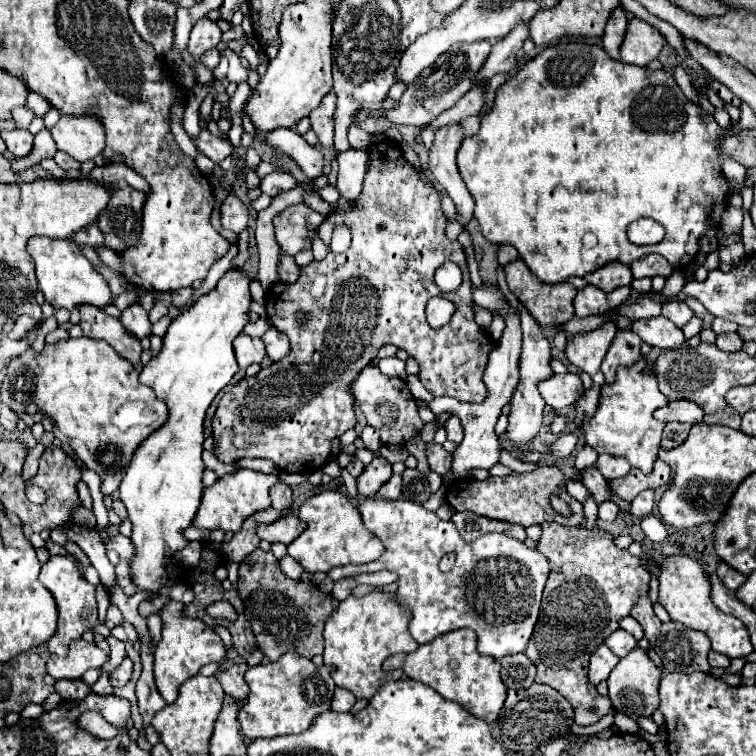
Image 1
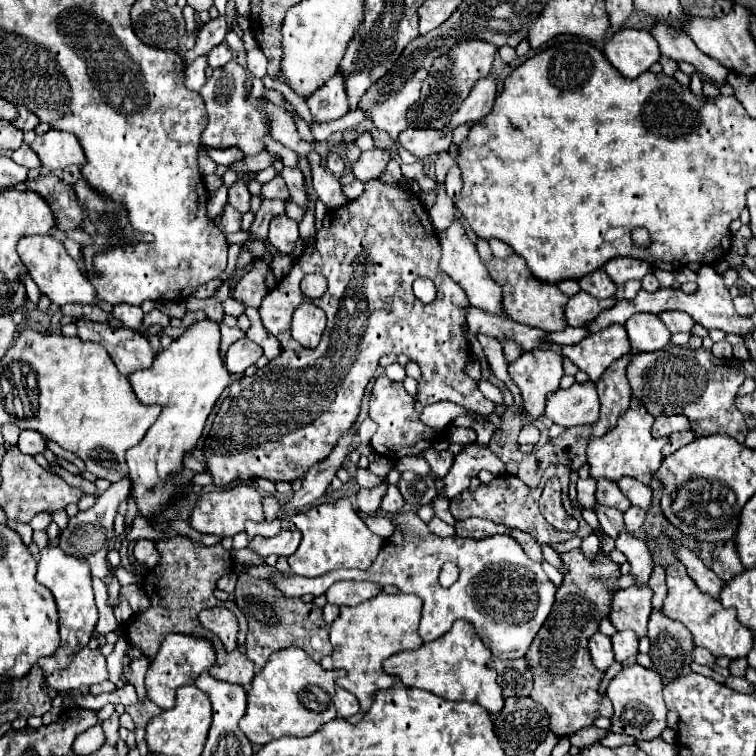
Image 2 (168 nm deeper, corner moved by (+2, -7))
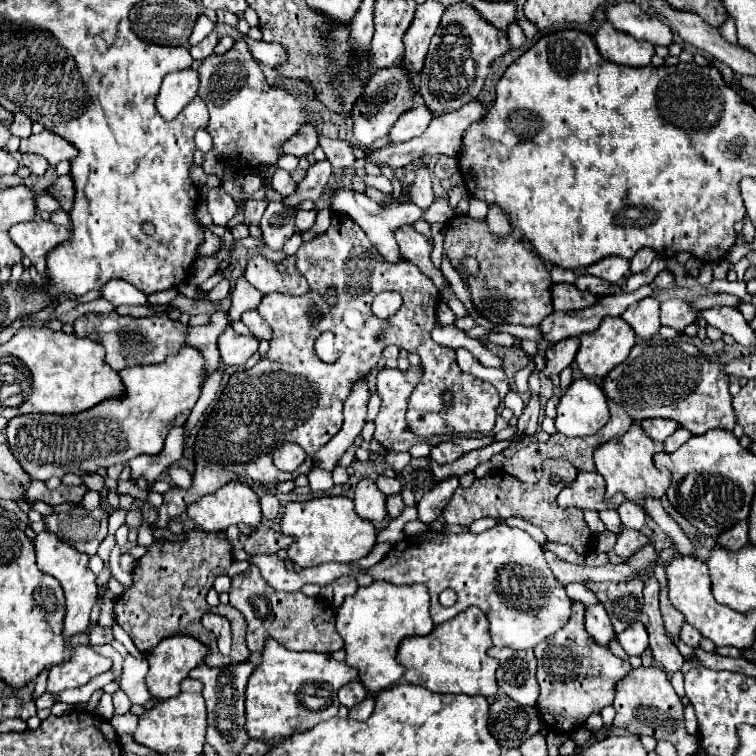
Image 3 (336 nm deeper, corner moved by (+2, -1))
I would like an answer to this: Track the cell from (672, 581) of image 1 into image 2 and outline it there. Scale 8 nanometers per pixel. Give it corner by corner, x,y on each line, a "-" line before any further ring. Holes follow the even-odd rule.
674,563
666,567
666,585
668,585
668,595
664,599
662,613
670,619
676,619
686,625
686,629
694,635
694,643
708,649
716,657
730,657
730,659
740,659
746,657
754,645
752,631
744,627
736,619
736,611
724,609
720,601
708,599
708,595
700,593
696,583
688,577
686,567
682,563

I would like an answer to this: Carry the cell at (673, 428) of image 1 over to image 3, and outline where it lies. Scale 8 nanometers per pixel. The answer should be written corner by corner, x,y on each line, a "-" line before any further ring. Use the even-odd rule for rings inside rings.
678,427
678,429
664,441
664,451
666,451
666,453
674,453
674,451
676,451
680,445
684,445
690,437
692,437
692,435
688,433
688,429

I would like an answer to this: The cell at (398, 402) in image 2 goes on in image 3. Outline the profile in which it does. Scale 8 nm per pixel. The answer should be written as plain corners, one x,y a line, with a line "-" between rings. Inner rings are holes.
384,367
378,373
378,393
382,397
382,405
380,405
380,413
376,417
376,431
374,431
374,439
380,441
386,449
392,451
408,451
414,443
420,443
422,439
418,439
414,433
410,433
410,427
406,425
406,405
408,399
412,395
412,389
418,385
420,377
422,377
422,367
410,367
406,373
400,369
388,369

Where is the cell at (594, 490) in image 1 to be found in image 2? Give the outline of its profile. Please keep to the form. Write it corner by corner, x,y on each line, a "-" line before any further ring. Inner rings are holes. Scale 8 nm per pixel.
596,505
594,507
594,513
604,529
606,535
610,537
616,537
616,533
620,529
624,529
624,523
622,523
622,513
616,509
616,507
604,507
604,505

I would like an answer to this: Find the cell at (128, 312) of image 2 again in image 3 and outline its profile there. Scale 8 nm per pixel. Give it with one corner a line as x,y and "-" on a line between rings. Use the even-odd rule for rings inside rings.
112,279
108,281
102,289
100,289
102,297
108,299
114,307
118,305
146,305
146,295
140,293
134,285
124,283
120,279

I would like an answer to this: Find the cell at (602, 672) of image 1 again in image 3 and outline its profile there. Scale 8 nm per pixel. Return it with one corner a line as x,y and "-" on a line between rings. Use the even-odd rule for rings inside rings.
602,603
586,605
586,631
600,643
608,645
614,637
614,629
610,625
610,617
606,615
606,609

